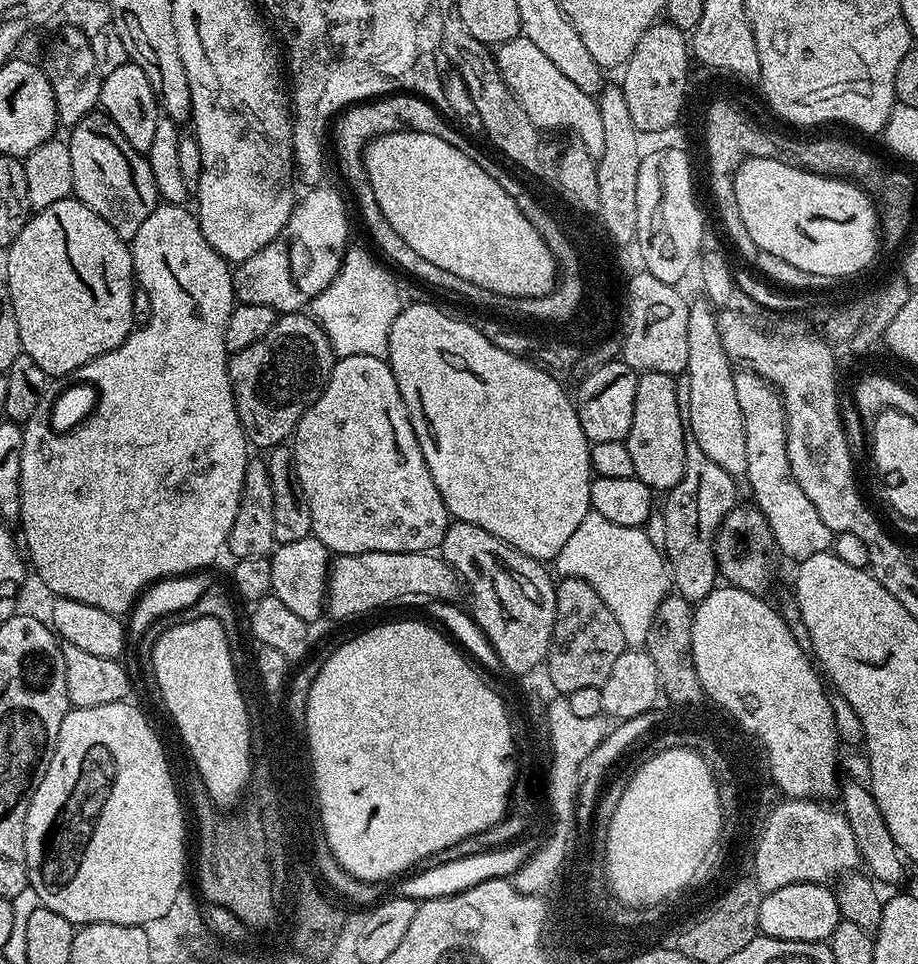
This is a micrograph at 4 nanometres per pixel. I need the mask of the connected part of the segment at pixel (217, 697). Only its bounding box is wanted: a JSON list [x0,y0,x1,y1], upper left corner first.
[151,617,253,806]

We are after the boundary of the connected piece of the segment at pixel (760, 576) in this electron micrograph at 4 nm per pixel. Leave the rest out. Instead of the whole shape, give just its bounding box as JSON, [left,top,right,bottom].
[716,506,778,594]

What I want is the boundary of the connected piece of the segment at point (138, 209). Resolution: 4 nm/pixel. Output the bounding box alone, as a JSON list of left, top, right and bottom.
[66,110,158,242]

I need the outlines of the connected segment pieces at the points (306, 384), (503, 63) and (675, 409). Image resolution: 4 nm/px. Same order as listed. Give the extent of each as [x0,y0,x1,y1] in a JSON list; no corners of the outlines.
[[228,311,337,449],[494,34,602,157],[626,372,686,494]]

